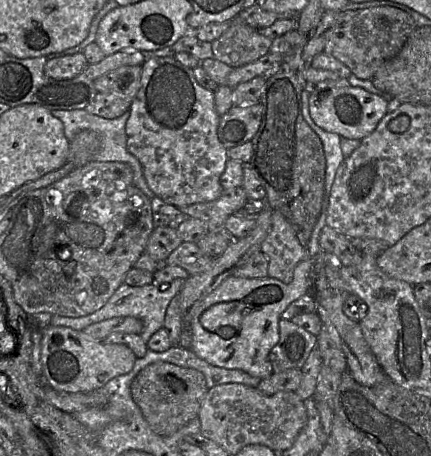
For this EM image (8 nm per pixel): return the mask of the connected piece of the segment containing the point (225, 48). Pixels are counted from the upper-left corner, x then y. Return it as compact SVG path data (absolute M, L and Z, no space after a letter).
M235 17L230 21L229 28L211 44L213 58L234 69L255 62L269 53L272 40Z

